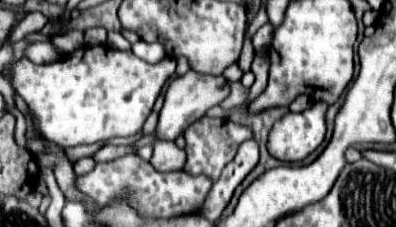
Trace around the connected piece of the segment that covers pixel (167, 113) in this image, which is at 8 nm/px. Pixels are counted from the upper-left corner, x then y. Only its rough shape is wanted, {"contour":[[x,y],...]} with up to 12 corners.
{"contour":[[224,76],[168,86],[154,136],[174,142],[228,96]]}

